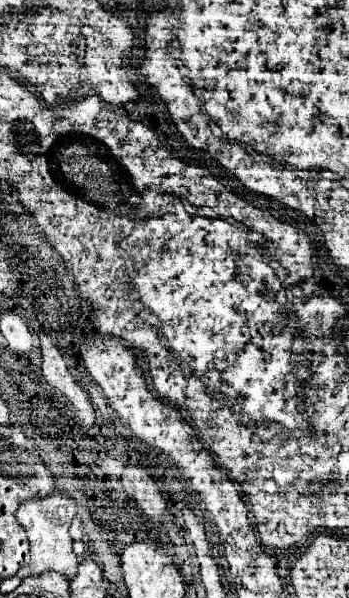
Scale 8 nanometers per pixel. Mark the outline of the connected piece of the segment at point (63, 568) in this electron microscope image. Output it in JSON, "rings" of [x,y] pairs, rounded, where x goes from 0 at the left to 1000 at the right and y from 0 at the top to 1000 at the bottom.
{"rings":[[[155,818],[143,828],[115,834],[74,834],[52,855],[46,868],[74,885],[80,905],[86,905],[86,941],[52,955],[57,965],[109,962],[120,955],[172,955],[189,965],[206,965],[206,955],[218,955],[218,928],[206,925],[206,898],[195,891],[206,868],[218,861],[218,844],[201,838],[195,824]]]}

